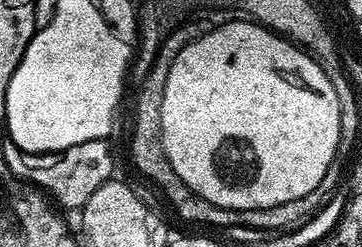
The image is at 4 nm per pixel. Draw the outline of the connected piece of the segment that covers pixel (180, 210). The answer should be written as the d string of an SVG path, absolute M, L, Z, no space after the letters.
M206 18L191 19L166 35L164 42L158 47L153 66L140 82L139 88L142 89L139 90L138 101L134 104L134 133L130 136L130 160L140 175L147 176L166 195L167 202L174 207L174 212L180 219L187 220L190 224L211 224L212 229L222 230L221 207L196 195L180 178L180 174L172 170L164 154L162 127L160 126L160 106L164 102L164 86L168 82L168 70L172 70L172 62L176 62L176 54L180 54L184 46L188 46L196 38L210 31L211 21L202 19Z

